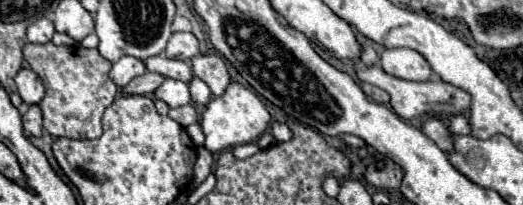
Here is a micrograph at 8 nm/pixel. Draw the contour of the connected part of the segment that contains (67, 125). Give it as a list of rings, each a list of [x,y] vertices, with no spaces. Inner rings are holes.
[[[53,43],[23,47],[29,67],[43,79],[45,97],[39,101],[43,111],[43,127],[53,137],[69,139],[97,139],[101,131],[103,111],[113,103],[117,85],[109,79],[111,63],[99,55],[97,49],[85,49],[81,45],[57,47]]]

